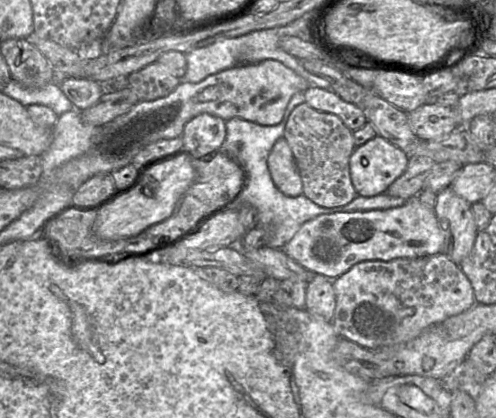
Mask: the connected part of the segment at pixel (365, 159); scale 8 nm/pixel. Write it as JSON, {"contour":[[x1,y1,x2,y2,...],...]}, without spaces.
{"contour":[[378,135,355,147,350,156,350,175,357,195,385,193,406,170,408,154]]}

